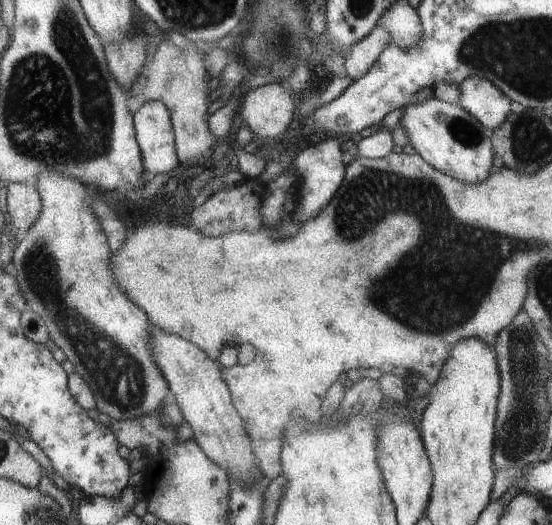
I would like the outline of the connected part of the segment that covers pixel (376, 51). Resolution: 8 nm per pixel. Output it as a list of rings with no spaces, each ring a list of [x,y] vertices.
[[[378,24],[364,40],[351,49],[351,58],[347,60],[349,78],[357,81],[366,76],[392,41],[390,33]]]

